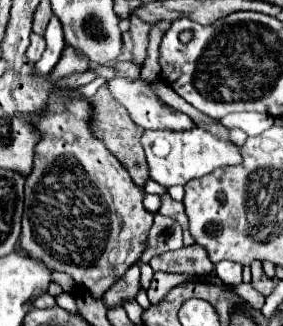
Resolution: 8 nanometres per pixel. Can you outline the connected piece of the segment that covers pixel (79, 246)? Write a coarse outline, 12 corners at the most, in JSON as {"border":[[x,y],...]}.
{"border":[[49,95],[21,247],[103,293],[153,213],[93,137],[91,105]]}

